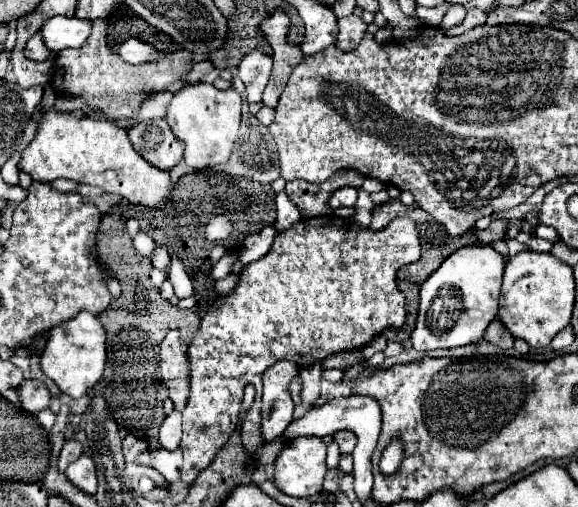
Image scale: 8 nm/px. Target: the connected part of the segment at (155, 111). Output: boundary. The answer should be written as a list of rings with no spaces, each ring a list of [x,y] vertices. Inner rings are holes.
[[[164,91],[164,93],[158,93],[154,97],[150,97],[150,101],[146,101],[146,105],[142,105],[140,109],[140,115],[138,115],[138,121],[144,121],[144,119],[164,119],[166,113],[168,113],[168,101],[174,97],[174,93],[170,91]]]

